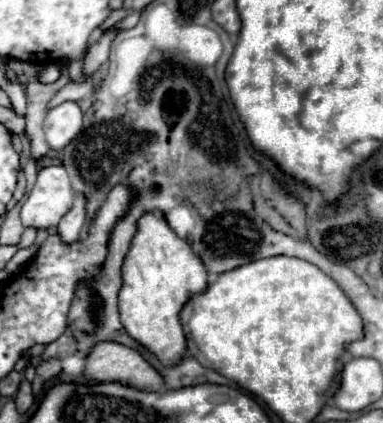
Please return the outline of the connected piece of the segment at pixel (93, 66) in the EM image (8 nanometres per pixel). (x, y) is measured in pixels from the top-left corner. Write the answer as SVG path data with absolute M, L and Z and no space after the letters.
M105 31L101 35L101 39L87 51L83 67L81 67L81 73L85 77L91 77L93 73L97 73L107 63L107 59L109 59L109 47L111 47L113 37L115 37L115 31Z

